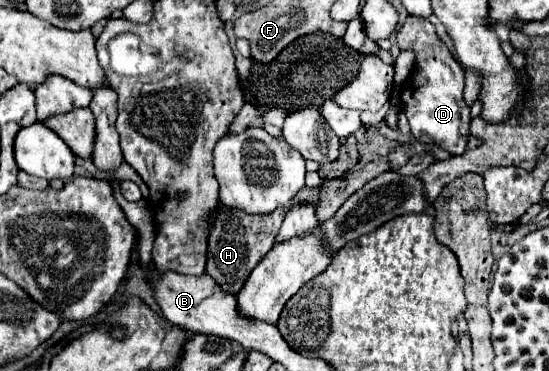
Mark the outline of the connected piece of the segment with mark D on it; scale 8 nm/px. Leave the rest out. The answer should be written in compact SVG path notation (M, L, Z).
M408 17L400 31L396 33L396 43L400 49L410 49L416 53L416 73L414 82L406 82L406 87L401 94L401 103L406 109L406 117L412 129L412 135L422 143L438 145L440 149L462 155L468 145L470 137L470 107L464 101L464 71L452 59L448 47L438 41L438 35L434 31L434 25L428 19L416 19Z

